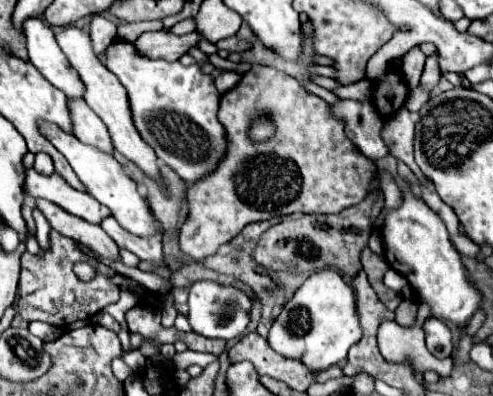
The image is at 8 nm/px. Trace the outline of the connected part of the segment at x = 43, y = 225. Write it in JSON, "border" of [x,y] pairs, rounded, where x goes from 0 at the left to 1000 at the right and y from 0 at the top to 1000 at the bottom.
{"border":[[[69,523],[69,533],[65,533],[65,548],[69,548],[69,558],[73,558],[73,604],[77,604],[77,614],[85,619],[85,624],[93,624],[97,619],[97,588],[101,588],[101,563],[85,548],[85,533],[77,528],[77,523]]]}

